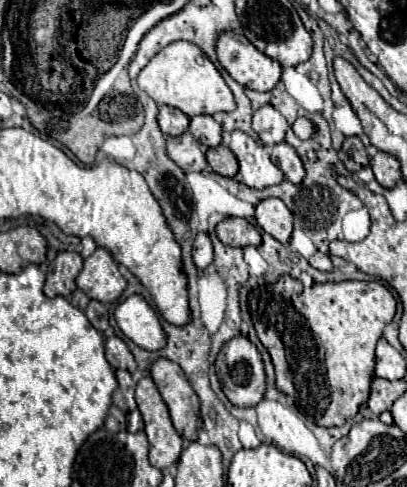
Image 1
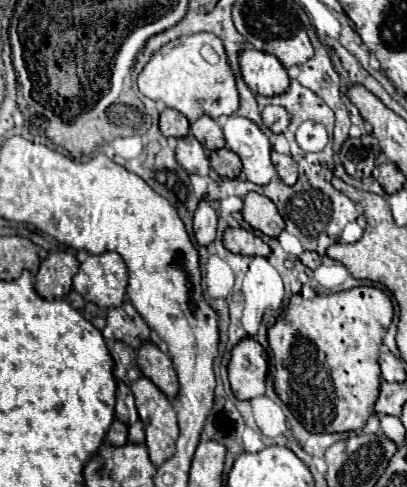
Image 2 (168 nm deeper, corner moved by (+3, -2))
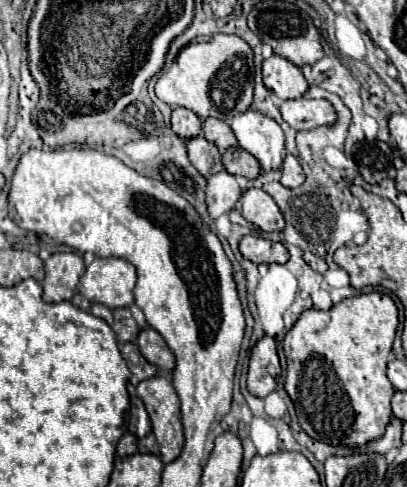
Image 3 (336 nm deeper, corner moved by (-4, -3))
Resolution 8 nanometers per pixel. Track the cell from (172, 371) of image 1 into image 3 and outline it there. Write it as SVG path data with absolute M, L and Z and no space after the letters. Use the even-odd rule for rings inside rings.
M151 327L141 329L141 333L137 337L137 345L139 345L143 357L147 357L147 361L157 365L159 369L173 371L175 357L171 353L171 349L167 347L165 339L155 329L151 329Z

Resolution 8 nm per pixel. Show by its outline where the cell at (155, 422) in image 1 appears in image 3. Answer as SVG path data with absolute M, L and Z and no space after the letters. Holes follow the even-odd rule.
M151 377L137 385L137 395L149 413L153 435L161 447L161 459L171 463L183 449L183 425L179 413L179 397L165 377Z

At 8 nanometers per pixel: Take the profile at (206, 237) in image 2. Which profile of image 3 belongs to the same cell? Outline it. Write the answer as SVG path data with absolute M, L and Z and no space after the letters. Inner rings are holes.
M221 169L219 173L207 179L207 205L213 219L223 213L229 213L241 197L241 187L235 181L235 175Z

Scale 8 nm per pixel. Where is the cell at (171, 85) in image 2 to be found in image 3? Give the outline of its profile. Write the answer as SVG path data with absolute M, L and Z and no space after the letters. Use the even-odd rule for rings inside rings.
M213 35L191 41L175 63L159 77L155 95L175 107L187 107L201 119L217 117L231 121L235 115L245 113L253 103L253 49L237 35Z

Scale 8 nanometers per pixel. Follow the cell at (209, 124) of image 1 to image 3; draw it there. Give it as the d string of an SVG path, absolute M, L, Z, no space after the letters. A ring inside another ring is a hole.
M207 117L203 121L203 135L205 135L207 141L215 143L221 151L237 145L237 139L235 139L231 127L225 121L215 119L215 117Z

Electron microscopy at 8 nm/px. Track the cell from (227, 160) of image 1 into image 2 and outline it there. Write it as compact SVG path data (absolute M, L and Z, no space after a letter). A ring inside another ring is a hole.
M220 148L216 152L210 152L210 166L212 170L220 176L220 178L238 178L242 172L242 162L240 158L228 150L228 148Z

